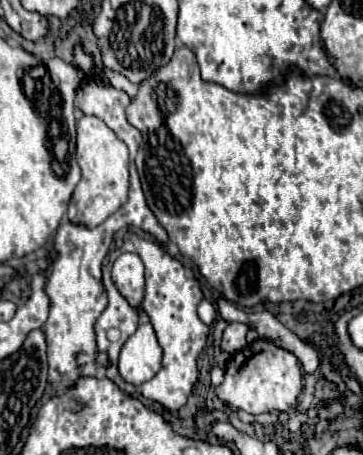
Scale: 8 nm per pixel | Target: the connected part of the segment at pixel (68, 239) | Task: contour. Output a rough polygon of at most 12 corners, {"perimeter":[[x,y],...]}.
{"perimeter":[[139,176],[95,228],[55,232],[45,282],[49,384],[63,396],[97,374],[95,320],[107,308],[101,262],[137,226],[159,244]]}

